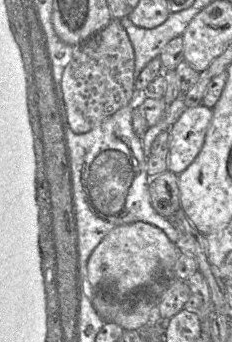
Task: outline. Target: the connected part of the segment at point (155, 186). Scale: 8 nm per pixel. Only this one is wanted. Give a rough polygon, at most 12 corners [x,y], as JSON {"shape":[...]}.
{"shape":[[178,175],[150,178],[151,205],[164,218],[181,210]]}

